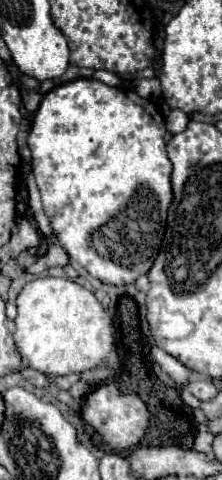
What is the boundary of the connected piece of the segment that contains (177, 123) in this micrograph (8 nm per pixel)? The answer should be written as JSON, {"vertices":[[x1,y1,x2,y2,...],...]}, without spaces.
{"vertices":[[172,109,172,111,168,113,168,117,166,117,166,129,168,129,168,133,176,135,176,133,180,133,180,131,186,129,188,121,190,121,190,119,188,119,188,115,186,115,184,111]]}

